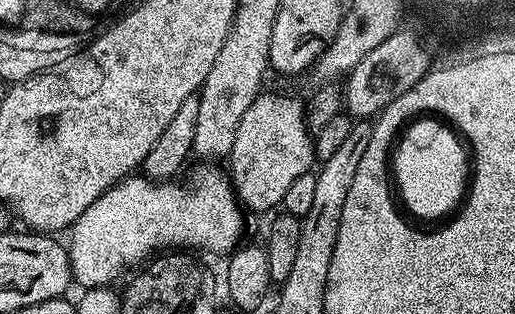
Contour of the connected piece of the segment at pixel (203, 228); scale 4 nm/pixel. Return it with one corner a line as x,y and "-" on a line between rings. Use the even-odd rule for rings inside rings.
203,170
188,186
182,186
177,181
179,180
128,176
116,186
109,187
97,200
93,200
93,204
89,204
89,208
85,208
85,212
81,212
79,219
69,227
71,242
66,243
66,248
71,257
72,279
78,285
80,282
83,288
110,287
111,281
118,274
125,273
130,266
138,267
148,256
164,248
192,246
195,250
207,249
215,254
223,254
222,256
230,255
240,245
239,237
243,234
243,214
245,215
230,177
224,171
222,174
219,170

